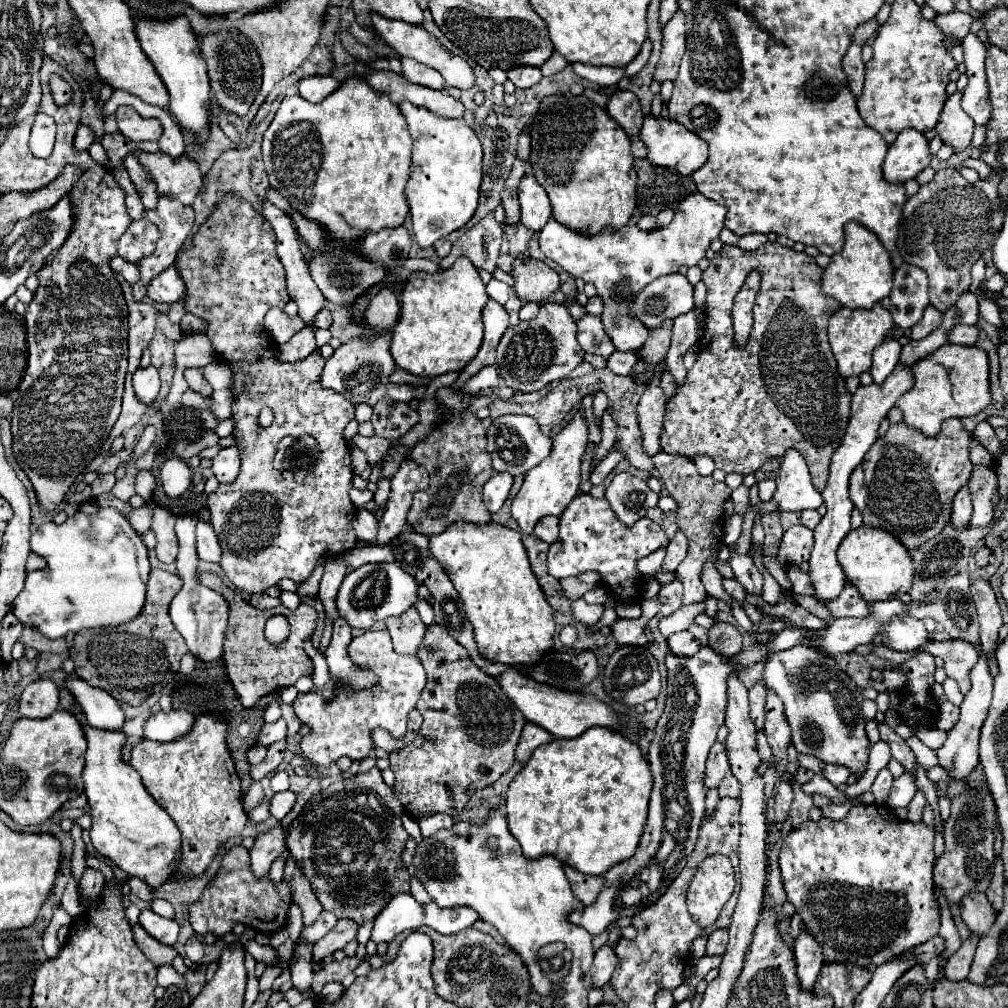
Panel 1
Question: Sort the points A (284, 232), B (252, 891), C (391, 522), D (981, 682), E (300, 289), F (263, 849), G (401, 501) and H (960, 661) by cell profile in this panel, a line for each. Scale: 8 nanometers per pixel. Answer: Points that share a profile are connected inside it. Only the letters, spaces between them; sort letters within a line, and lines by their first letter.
A E
B
C G
D
F
H

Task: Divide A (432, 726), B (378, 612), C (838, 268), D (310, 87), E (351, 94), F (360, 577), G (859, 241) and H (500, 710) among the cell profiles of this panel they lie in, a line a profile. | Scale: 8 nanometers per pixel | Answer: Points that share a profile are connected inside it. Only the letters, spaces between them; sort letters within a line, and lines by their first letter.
A H
B F
C G
D
E

